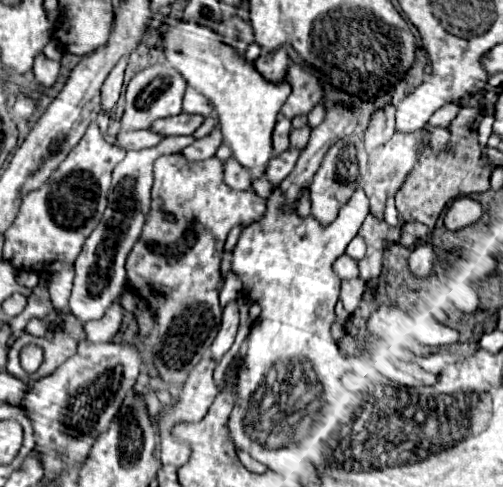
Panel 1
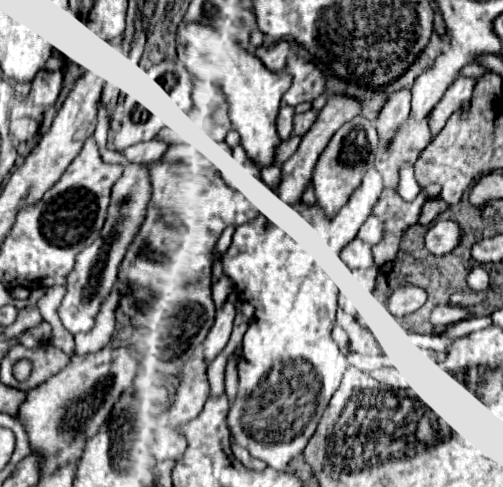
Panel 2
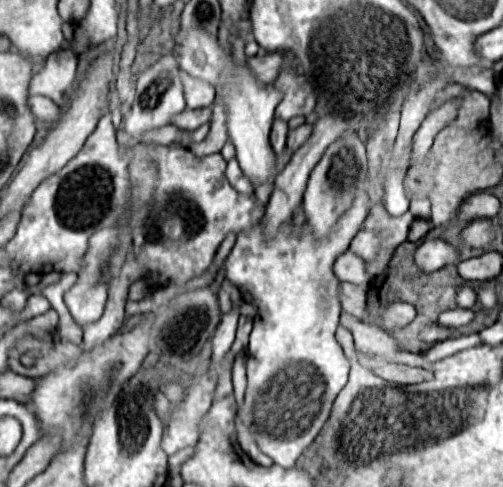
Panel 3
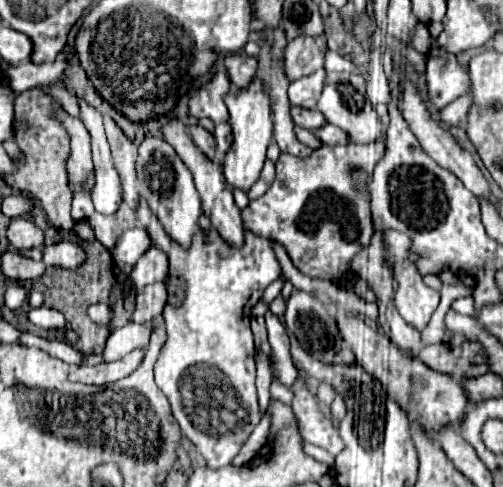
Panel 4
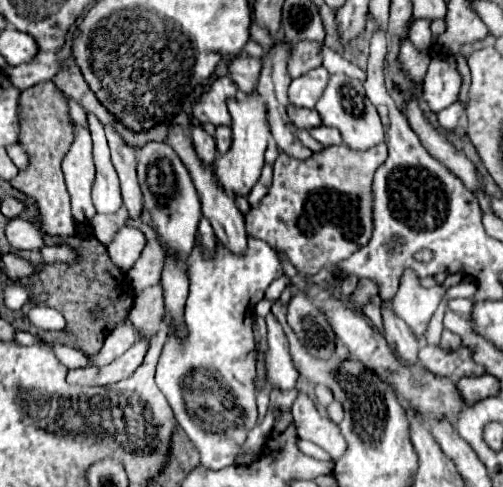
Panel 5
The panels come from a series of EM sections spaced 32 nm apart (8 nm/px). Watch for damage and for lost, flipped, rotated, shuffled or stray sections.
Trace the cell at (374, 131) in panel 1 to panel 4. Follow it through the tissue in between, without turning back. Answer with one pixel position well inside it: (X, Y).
(123, 151)

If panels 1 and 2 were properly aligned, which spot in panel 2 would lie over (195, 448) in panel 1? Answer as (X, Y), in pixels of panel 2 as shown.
(190, 445)

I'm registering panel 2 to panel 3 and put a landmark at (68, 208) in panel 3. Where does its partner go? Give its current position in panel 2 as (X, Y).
(53, 229)

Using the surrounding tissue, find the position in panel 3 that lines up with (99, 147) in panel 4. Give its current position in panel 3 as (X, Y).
(403, 147)

